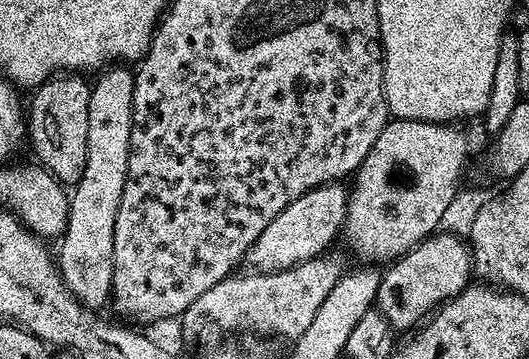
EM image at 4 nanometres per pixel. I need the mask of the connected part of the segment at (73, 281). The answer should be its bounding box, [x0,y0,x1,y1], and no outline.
[58,66,136,310]

